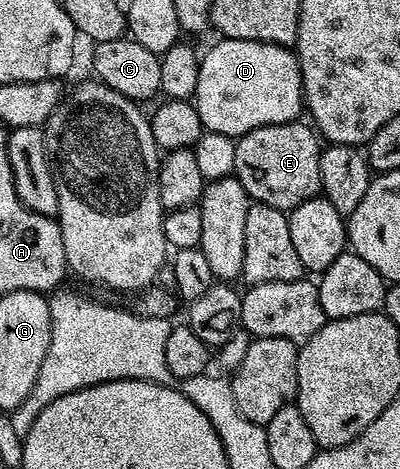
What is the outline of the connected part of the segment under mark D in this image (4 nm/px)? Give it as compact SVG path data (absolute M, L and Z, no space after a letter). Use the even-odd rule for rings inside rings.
M246 39L216 40L218 43L209 52L200 56L201 68L199 81L195 85L192 102L201 118L205 131L214 131L224 135L240 137L251 129L259 129L276 123L292 123L303 111L301 93L301 67L297 56L289 47L280 47L277 43L260 43Z

